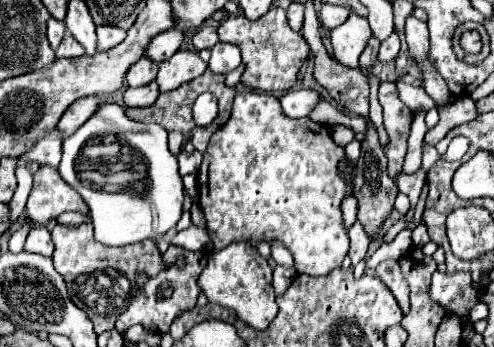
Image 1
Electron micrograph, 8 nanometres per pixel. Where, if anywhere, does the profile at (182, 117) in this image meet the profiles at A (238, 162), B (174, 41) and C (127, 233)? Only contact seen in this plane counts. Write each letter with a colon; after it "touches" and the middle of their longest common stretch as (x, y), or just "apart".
A: touches (209, 140)
B: apart
C: touches (153, 123)

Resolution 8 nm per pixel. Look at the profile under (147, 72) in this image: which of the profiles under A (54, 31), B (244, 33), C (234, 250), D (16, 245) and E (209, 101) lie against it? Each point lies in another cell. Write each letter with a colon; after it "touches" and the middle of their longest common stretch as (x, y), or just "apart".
A: apart
B: apart
C: apart
D: apart
E: apart

